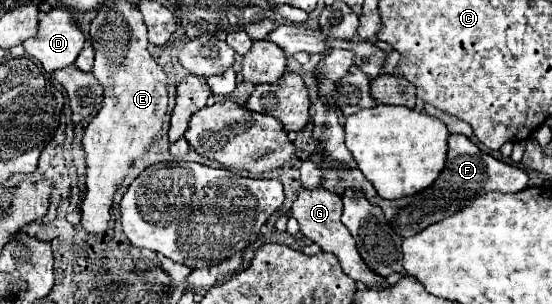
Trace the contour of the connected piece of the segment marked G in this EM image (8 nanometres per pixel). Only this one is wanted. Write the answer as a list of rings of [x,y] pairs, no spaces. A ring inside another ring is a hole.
[[[301,188],[297,194],[297,200],[291,206],[291,216],[299,222],[301,232],[315,244],[321,246],[321,250],[331,252],[339,258],[341,268],[347,276],[351,276],[355,282],[363,282],[365,286],[373,288],[383,288],[385,286],[385,278],[381,278],[377,272],[369,270],[369,266],[365,266],[363,258],[359,256],[357,248],[355,248],[355,240],[349,234],[349,230],[345,230],[343,222],[341,222],[341,210],[343,210],[343,202],[335,192],[329,192],[325,188],[317,188],[317,190],[305,190]]]

